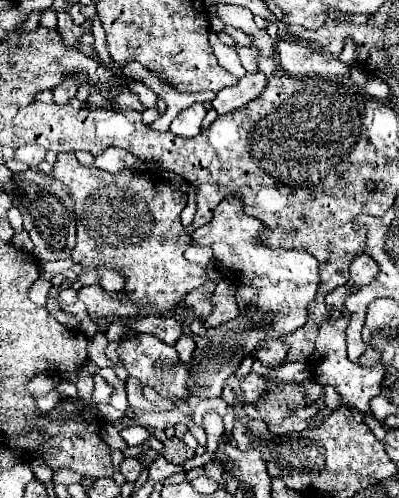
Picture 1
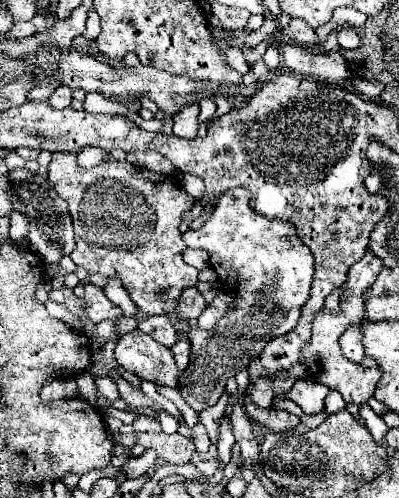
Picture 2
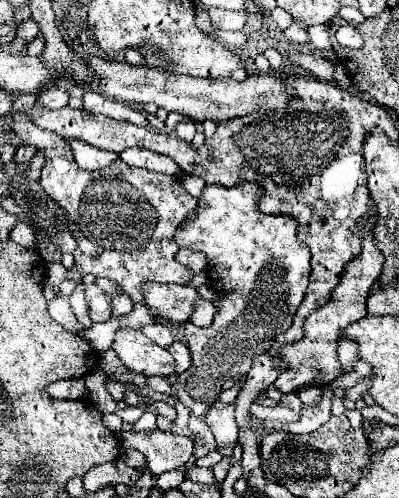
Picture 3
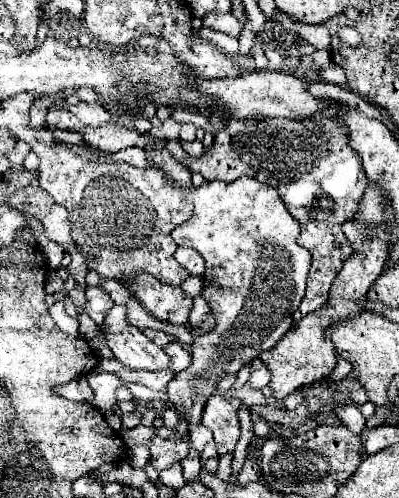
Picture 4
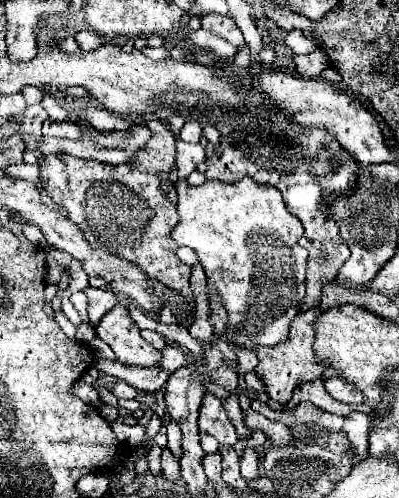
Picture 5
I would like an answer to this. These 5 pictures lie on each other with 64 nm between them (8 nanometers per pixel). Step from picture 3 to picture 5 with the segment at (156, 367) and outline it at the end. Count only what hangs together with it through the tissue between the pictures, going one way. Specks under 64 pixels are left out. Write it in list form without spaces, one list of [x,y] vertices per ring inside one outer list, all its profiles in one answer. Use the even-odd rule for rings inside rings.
[[[116,306],[102,316],[96,326],[98,338],[102,338],[124,364],[134,364],[142,368],[156,366],[160,362],[160,352],[144,342],[136,322],[132,322],[126,308]]]

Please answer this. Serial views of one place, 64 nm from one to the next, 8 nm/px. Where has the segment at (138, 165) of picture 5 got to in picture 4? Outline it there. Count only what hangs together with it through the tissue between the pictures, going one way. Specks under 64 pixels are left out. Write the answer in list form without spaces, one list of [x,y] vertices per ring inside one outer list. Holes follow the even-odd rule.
[[[146,146],[144,152],[146,152],[148,162],[152,162],[154,166],[162,168],[168,176],[172,176],[176,186],[182,190],[184,200],[192,204],[190,218],[172,230],[172,238],[178,246],[192,246],[204,258],[206,270],[204,270],[202,298],[208,302],[216,318],[214,330],[210,330],[204,336],[194,338],[194,344],[190,346],[192,364],[186,370],[178,372],[168,382],[170,408],[180,418],[184,418],[190,428],[200,422],[206,400],[214,394],[218,380],[226,372],[238,372],[244,364],[258,358],[260,352],[274,348],[276,342],[282,340],[286,332],[292,328],[292,314],[300,306],[304,298],[304,290],[306,290],[306,276],[310,270],[310,252],[296,244],[300,236],[300,224],[288,214],[282,198],[276,194],[272,186],[244,176],[230,184],[222,180],[212,180],[212,182],[204,182],[198,188],[192,188],[190,172],[184,170],[184,166],[166,148]],[[190,444],[188,456],[180,462],[182,466],[182,474],[186,478],[186,482],[198,482],[200,480],[200,468],[202,468],[202,458],[200,452]]]

